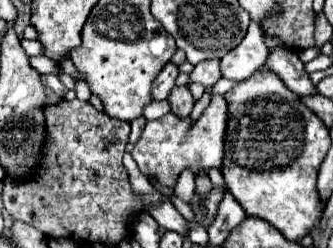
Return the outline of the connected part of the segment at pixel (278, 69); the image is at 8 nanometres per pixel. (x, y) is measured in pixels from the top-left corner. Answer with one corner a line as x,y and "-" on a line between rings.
285,47
271,49
265,67
271,69
293,93
297,93
297,95
315,93
315,85
311,83
309,75
305,73
303,61
299,59
299,55
295,51
285,49

